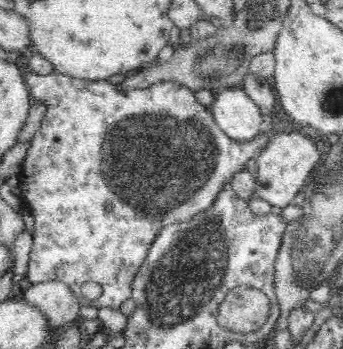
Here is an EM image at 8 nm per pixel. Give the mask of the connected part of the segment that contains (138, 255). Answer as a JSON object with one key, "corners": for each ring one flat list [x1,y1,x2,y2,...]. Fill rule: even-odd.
{"corners":[[25,65,23,68,25,83,29,88,31,97,36,100,46,100,47,115,41,121,40,129,31,139,30,151,26,156,22,173,19,176,21,188,20,199,25,203,26,208,33,214,35,219,35,232,33,233,33,244,29,254,28,281,33,284,43,281,63,281,67,283,76,294,80,305,84,307,111,307,119,309,120,305,132,295,133,279,143,268,146,256,151,245,158,239,158,234,169,225,188,224,198,214,213,207,217,197,224,191,226,186,230,186,231,181,242,171,247,171,246,164,250,159,256,159,257,154,269,144,270,139,276,133,264,131,256,133,248,140,238,140,228,137,213,118,213,114,206,109,198,108,192,100,193,93,190,89,179,87,172,83,161,83,148,87,147,89,117,90,116,86,111,86,107,81,86,80,72,77,71,75,52,72,48,75,36,73,34,69],[86,281,96,281,102,287,100,298,88,300,80,292,80,287]]}

